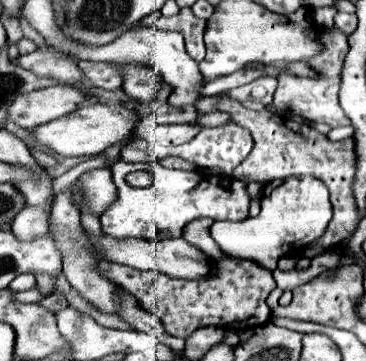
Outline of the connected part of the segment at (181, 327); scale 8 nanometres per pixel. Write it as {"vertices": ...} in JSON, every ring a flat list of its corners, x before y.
{"vertices":[[229,256,215,258,217,272,207,280,175,279,166,274,153,271,137,272,129,266,113,264,107,260,99,260,97,270,103,278,123,288,127,294,135,296,137,304,155,314,165,330,175,338,187,338,195,330,205,326,227,326,227,328,255,328,269,320,269,306,265,304,269,292,275,288,275,280,269,270,249,262,237,260]]}

